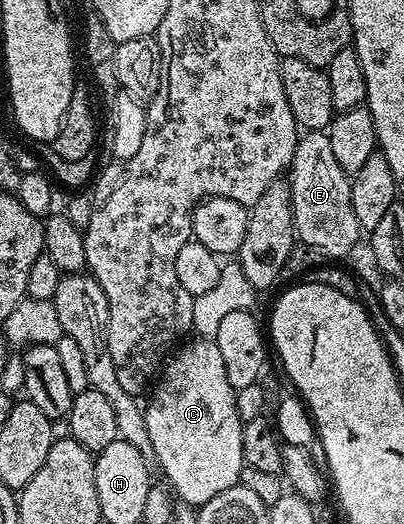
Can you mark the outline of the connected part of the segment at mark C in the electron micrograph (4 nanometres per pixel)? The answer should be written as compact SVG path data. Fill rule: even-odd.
M214 339L194 340L188 340L162 366L146 398L143 418L145 427L149 427L155 461L167 476L166 484L182 504L198 507L209 503L213 495L221 495L221 491L239 484L245 464L245 422L237 415L236 389L229 383L229 375L225 375L217 343Z

